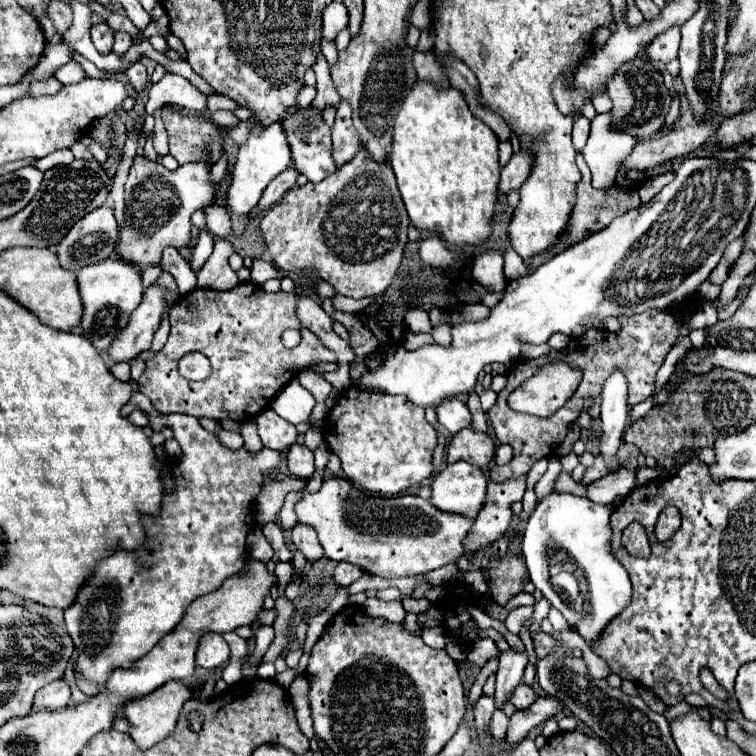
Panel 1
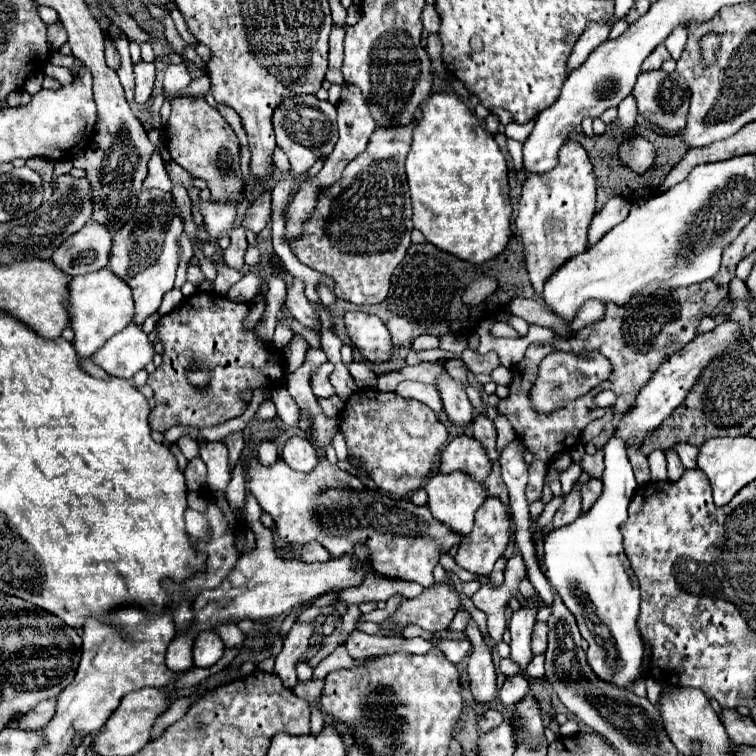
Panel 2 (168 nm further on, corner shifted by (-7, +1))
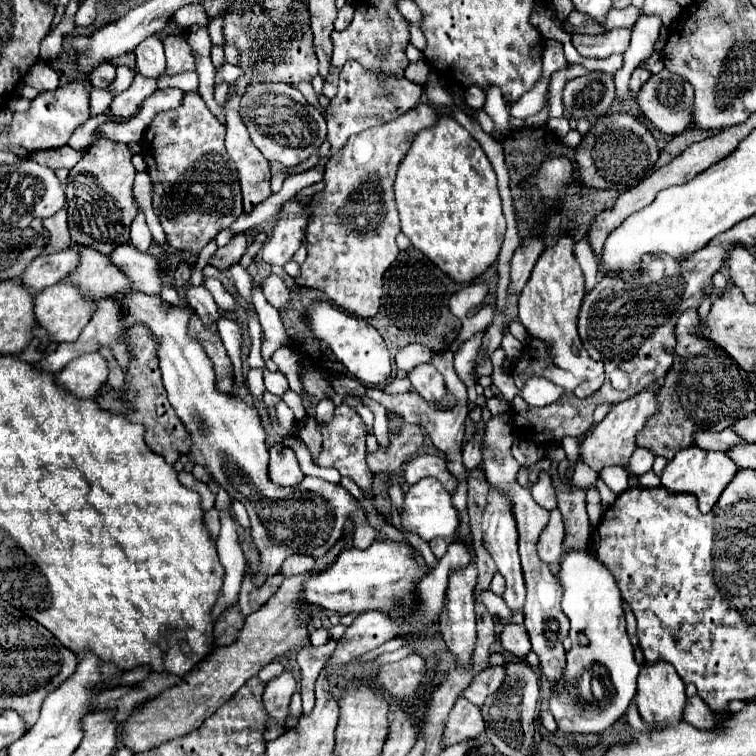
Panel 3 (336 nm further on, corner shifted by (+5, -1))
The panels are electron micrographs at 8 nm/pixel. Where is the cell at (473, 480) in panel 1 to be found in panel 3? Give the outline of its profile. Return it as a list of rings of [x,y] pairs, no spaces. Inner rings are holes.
[[[424,478],[424,480],[412,484],[410,490],[406,492],[402,524],[404,524],[404,530],[416,532],[426,542],[438,538],[438,536],[450,540],[460,526],[460,518],[458,518],[458,510],[452,506],[452,494],[448,490],[444,490],[444,486],[436,478]]]

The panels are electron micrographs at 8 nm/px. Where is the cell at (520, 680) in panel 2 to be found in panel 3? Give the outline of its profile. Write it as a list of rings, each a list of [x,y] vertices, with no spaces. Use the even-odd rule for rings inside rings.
[[[488,666],[472,680],[472,684],[464,692],[464,698],[468,698],[476,706],[482,706],[484,700],[496,694],[496,690],[500,690],[502,684],[504,684],[504,666]]]

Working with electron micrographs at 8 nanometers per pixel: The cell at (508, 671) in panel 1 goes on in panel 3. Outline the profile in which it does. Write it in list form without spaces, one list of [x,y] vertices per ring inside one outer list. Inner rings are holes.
[[[492,490],[488,494],[488,506],[482,514],[482,532],[484,532],[486,550],[492,554],[494,562],[498,566],[498,572],[506,578],[506,590],[504,590],[502,598],[506,600],[506,604],[512,612],[518,612],[524,608],[524,598],[526,598],[526,586],[524,586],[524,576],[522,576],[520,556],[518,556],[518,532],[516,532],[516,522],[512,516],[512,506],[498,490]]]

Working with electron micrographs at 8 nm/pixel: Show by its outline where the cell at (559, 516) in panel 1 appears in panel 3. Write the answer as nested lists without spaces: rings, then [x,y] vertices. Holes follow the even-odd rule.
[[[586,546],[582,550],[566,550],[558,566],[552,570],[556,580],[560,582],[564,596],[562,596],[562,612],[570,620],[570,638],[572,638],[572,650],[568,652],[568,666],[564,672],[564,684],[554,692],[550,702],[550,712],[554,714],[558,726],[566,734],[576,732],[602,732],[608,726],[612,726],[628,708],[636,694],[636,678],[640,674],[640,664],[634,660],[634,648],[630,644],[628,632],[626,632],[626,620],[624,620],[624,606],[622,606],[622,594],[616,586],[616,578],[612,572],[600,562],[598,554]],[[592,666],[608,668],[610,674],[610,688],[612,698],[596,704],[586,704],[578,696],[576,682],[580,680],[584,668]],[[572,698],[574,702],[586,706],[586,722],[572,722]]]

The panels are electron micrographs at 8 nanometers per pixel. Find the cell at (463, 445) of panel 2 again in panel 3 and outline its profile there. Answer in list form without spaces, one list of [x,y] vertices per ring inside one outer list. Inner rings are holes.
[[[426,454],[406,462],[404,478],[408,484],[414,484],[426,476],[440,480],[448,492],[456,492],[456,480],[452,480],[452,474],[448,474],[448,462],[444,454]]]

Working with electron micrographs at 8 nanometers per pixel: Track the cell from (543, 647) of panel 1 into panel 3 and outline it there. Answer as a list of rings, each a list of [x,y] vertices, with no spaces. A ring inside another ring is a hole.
[[[506,624],[500,634],[500,642],[506,652],[510,652],[512,656],[518,656],[518,658],[524,658],[532,650],[528,646],[528,632],[520,624]]]

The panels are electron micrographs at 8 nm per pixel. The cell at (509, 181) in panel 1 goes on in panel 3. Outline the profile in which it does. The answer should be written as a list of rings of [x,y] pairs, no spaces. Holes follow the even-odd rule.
[[[588,72],[566,82],[562,92],[564,116],[586,118],[594,122],[598,116],[608,114],[614,102],[614,76],[604,72]]]

